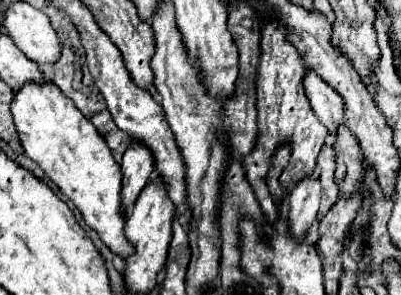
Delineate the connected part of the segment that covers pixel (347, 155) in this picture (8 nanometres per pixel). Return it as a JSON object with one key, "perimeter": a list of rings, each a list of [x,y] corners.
{"perimeter":[[[342,125],[342,129],[338,129],[338,137],[334,137],[332,149],[336,153],[336,183],[340,187],[340,195],[348,195],[358,189],[358,183],[364,179],[360,145],[354,141],[350,129]]]}

